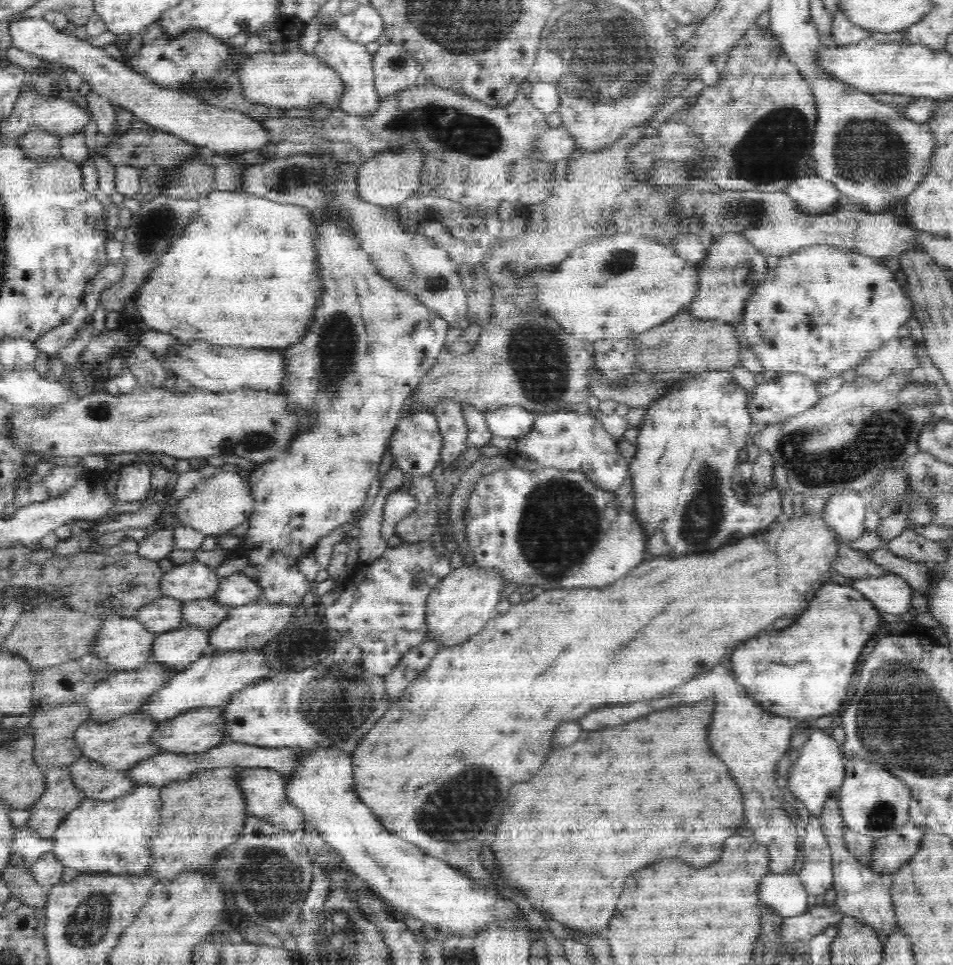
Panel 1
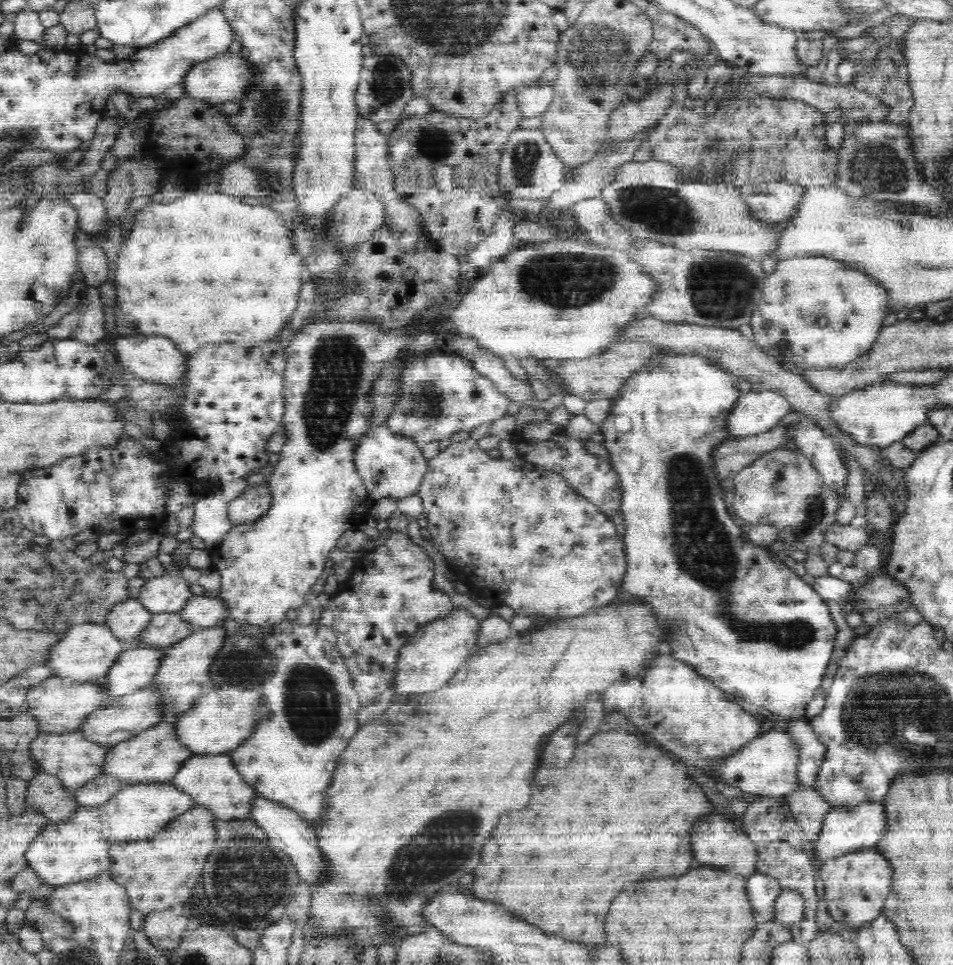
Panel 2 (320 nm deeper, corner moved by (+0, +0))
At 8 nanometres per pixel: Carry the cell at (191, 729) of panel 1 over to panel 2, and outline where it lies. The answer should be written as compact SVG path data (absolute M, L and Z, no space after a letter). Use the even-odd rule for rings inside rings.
M177 719L174 721L164 720L156 727L149 728L128 740L115 743L112 751L108 754L104 771L125 780L125 784L146 782L170 782L183 764L196 755L180 739L180 729L177 728Z

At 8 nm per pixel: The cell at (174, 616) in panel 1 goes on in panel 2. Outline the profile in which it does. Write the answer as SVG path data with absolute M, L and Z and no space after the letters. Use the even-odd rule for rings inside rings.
M139 598L128 599L113 608L105 624L110 626L114 636L120 640L136 644L140 642L144 631L147 631L148 626L152 624L155 614L156 612L146 608Z

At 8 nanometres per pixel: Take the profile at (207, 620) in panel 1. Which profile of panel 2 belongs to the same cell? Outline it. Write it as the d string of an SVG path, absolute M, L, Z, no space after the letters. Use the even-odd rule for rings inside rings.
M161 612L154 615L152 624L144 631L140 641L162 648L185 639L194 631L194 622L180 612Z

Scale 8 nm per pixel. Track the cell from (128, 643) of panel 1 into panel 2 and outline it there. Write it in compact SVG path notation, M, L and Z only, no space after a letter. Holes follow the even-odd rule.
M86 622L78 624L65 633L65 637L53 648L49 664L57 668L58 676L66 676L78 681L103 680L120 655L134 644L114 636L110 626Z

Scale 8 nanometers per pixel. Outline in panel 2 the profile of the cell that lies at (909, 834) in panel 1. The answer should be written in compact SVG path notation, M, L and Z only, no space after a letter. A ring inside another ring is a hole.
M876 848L859 849L838 857L822 859L818 877L824 881L825 899L830 914L836 922L846 922L854 929L866 920L874 920L886 907L886 897L891 892L893 868L889 858Z

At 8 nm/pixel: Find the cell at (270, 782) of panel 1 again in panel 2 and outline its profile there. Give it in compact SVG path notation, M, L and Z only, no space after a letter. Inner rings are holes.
M229 753L217 755L194 755L187 760L177 775L170 780L178 788L192 797L198 804L206 804L219 820L251 819L257 800L261 797L231 759Z

